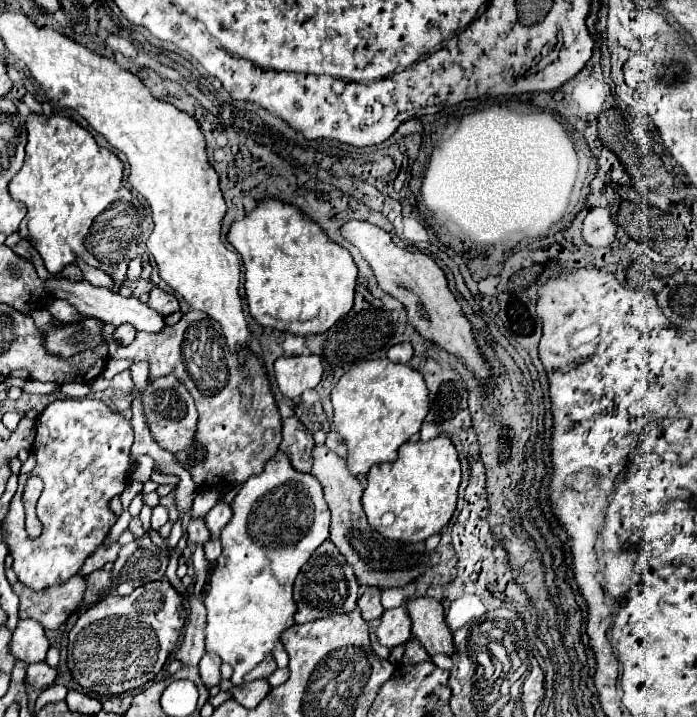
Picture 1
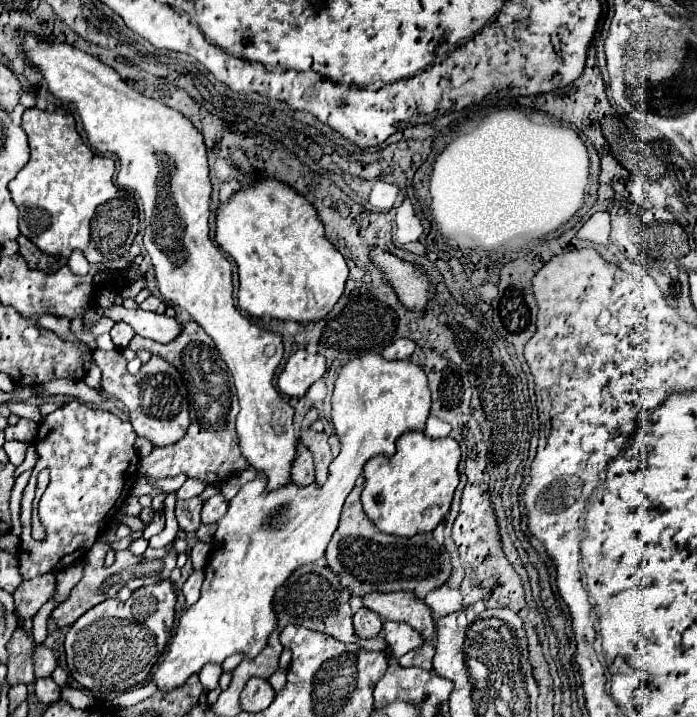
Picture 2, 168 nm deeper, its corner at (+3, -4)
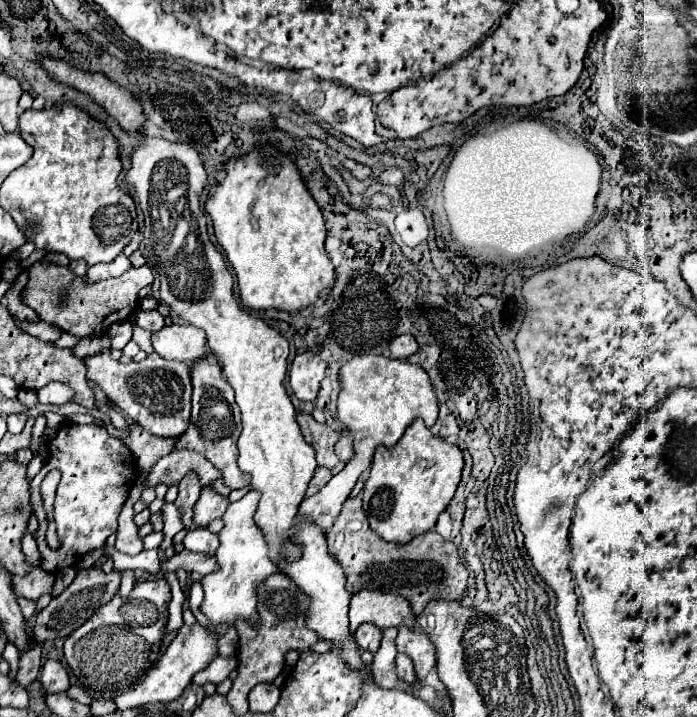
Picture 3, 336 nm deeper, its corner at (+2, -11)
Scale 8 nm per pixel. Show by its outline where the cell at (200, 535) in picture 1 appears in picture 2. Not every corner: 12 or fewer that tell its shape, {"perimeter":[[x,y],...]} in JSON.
{"perimeter":[[198,497],[178,501],[180,529],[200,527],[202,501]]}

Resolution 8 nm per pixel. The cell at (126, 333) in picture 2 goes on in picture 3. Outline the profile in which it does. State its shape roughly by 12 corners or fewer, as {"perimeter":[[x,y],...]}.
{"perimeter":[[129,320],[117,322],[107,336],[111,348],[123,348],[133,334]]}

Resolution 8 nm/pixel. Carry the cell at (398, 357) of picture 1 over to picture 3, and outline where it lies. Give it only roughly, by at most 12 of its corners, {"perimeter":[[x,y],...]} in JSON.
{"perimeter":[[411,334],[397,336],[391,342],[391,358],[407,360],[417,352]]}

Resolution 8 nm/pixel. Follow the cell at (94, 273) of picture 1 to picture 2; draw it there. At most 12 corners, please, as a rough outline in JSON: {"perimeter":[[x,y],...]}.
{"perimeter":[[72,251],[68,267],[74,275],[88,275],[90,263]]}

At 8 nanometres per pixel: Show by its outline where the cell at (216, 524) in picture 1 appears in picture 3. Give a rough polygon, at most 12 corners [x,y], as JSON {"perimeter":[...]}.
{"perimeter":[[211,486],[201,488],[193,522],[205,528],[221,518],[229,500]]}

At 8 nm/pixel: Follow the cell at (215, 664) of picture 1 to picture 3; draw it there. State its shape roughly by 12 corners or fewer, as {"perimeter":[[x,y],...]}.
{"perimeter":[[217,656],[203,672],[193,676],[193,684],[219,684],[237,668],[237,658]]}

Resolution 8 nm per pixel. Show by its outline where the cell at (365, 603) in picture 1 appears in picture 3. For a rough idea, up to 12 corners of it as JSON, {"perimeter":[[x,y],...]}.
{"perimeter":[[361,624],[355,640],[363,650],[375,654],[381,644],[381,630]]}

